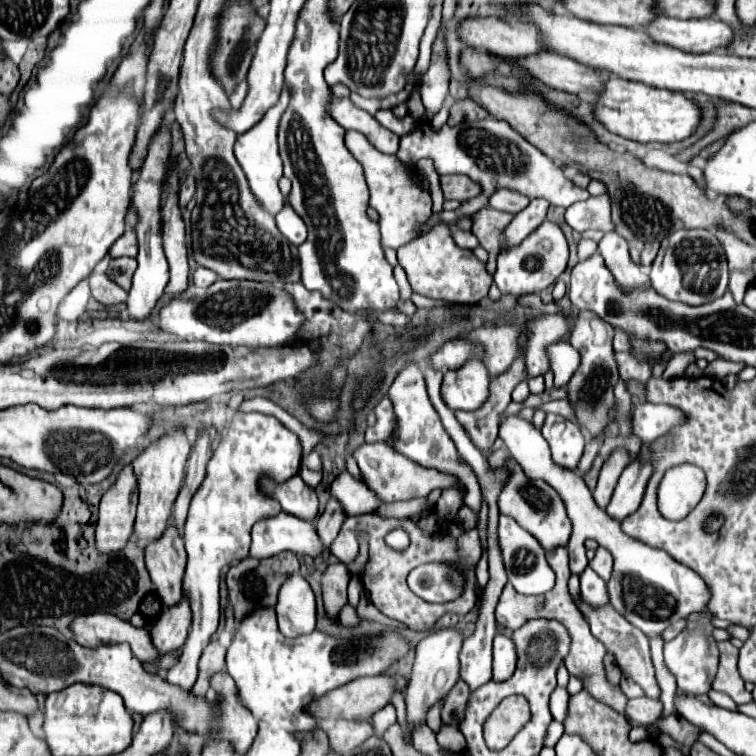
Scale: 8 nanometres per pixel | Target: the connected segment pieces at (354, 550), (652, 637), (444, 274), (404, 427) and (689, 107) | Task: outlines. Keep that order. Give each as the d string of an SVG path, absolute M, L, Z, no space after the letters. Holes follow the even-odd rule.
M371 513L367 515L357 515L357 517L347 517L337 539L333 541L331 545L331 553L343 561L343 563L351 563L355 559L355 555L359 553L359 531L367 533L369 535L369 563L361 575L363 579L363 585L365 589L369 591L369 597L373 601L373 605L385 613L387 617L391 619L397 619L399 623L407 625L411 631L417 631L417 633L429 633L433 629L433 625L447 613L447 611L453 611L457 615L465 615L473 609L473 605L477 603L477 597L475 597L475 565L481 557L481 545L479 545L479 535L477 535L477 529L473 531L465 531L459 539L453 539L449 537L447 533L437 533L437 535L421 535L419 527L415 523L411 523L409 519L381 519L381 517L375 517ZM393 529L405 529L409 533L409 547L403 549L403 551L397 551L397 549L391 549L387 543L385 543L385 535ZM431 561L447 561L447 563L453 563L457 561L459 565L463 565L463 573L467 577L467 587L465 587L465 593L463 597L451 601L451 603L445 603L445 605L435 605L435 603L425 603L423 599L417 599L415 593L407 587L407 575L411 569L415 569L417 565L423 565L423 563L431 563Z
M507 415L501 421L501 439L503 439L505 447L509 449L511 457L523 467L527 477L547 481L561 495L565 509L567 509L567 515L569 515L571 525L573 525L571 539L567 545L569 557L571 557L571 561L569 561L571 573L581 573L585 569L585 561L587 561L585 559L585 539L595 539L601 547L611 551L613 571L611 579L607 582L610 603L629 623L639 627L649 637L653 665L657 669L657 681L661 687L659 699L663 703L663 712L659 719L669 716L669 713L675 713L673 697L675 697L677 685L675 685L675 677L671 677L663 665L663 655L661 655L663 637L661 637L661 633L671 623L705 609L705 605L709 601L709 591L707 591L705 581L695 571L691 571L689 567L671 559L671 555L667 555L663 549L653 549L653 547L625 535L621 531L619 523L615 523L603 509L599 509L595 505L591 491L585 485L585 481L575 471L555 465L555 461L551 459L551 449L547 447L547 441L539 433L539 429L533 427L531 421L525 421L519 415Z
M435 225L429 233L409 241L397 251L397 259L407 273L411 289L431 299L443 299L451 303L479 303L483 297L487 297L487 291L493 283L485 263L481 263L473 253L465 253L461 247L457 247L449 225Z
M407 363L403 367L403 371L397 375L397 379L393 381L393 385L389 387L387 395L393 403L393 413L395 413L395 433L387 441L387 445L393 447L395 451L399 451L403 457L419 463L421 467L431 467L431 469L439 469L439 471L457 475L463 481L463 485L467 487L467 493L469 493L467 499L465 499L465 505L479 511L479 507L481 507L481 487L479 487L479 481L475 477L475 471L471 471L469 463L463 457L459 457L459 453L455 451L453 439L447 435L437 411L433 409L433 405L427 397L425 379L423 379L421 369L415 363Z
M611 77L607 81L605 91L599 95L595 103L597 119L611 131L625 139L639 143L675 143L691 137L701 119L703 111L683 93L673 93L667 89L655 89L639 81Z

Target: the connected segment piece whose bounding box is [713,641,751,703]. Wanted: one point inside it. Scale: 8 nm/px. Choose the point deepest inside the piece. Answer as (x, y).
(727, 680)

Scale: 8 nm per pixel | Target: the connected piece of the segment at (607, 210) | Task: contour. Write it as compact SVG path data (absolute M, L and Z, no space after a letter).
M605 193L571 205L565 211L565 221L571 229L575 229L579 233L589 231L589 229L609 233L609 231L613 231L611 211L609 196Z

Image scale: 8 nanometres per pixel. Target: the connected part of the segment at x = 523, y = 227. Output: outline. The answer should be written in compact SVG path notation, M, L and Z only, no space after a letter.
M531 199L529 207L523 209L519 215L513 217L513 221L505 227L505 239L507 243L515 245L521 243L531 231L535 231L547 217L549 203L545 199Z

